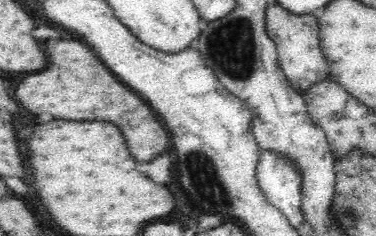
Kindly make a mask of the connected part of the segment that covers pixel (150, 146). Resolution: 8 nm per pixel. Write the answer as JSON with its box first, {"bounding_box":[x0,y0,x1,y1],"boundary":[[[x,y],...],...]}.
{"bounding_box":[16,41,172,163],"boundary":[[[46,41],[48,67],[28,75],[16,89],[16,101],[30,113],[50,113],[66,121],[112,121],[124,135],[128,151],[140,163],[172,148],[171,137],[158,115],[141,96],[116,81],[92,49],[80,41]]]}

